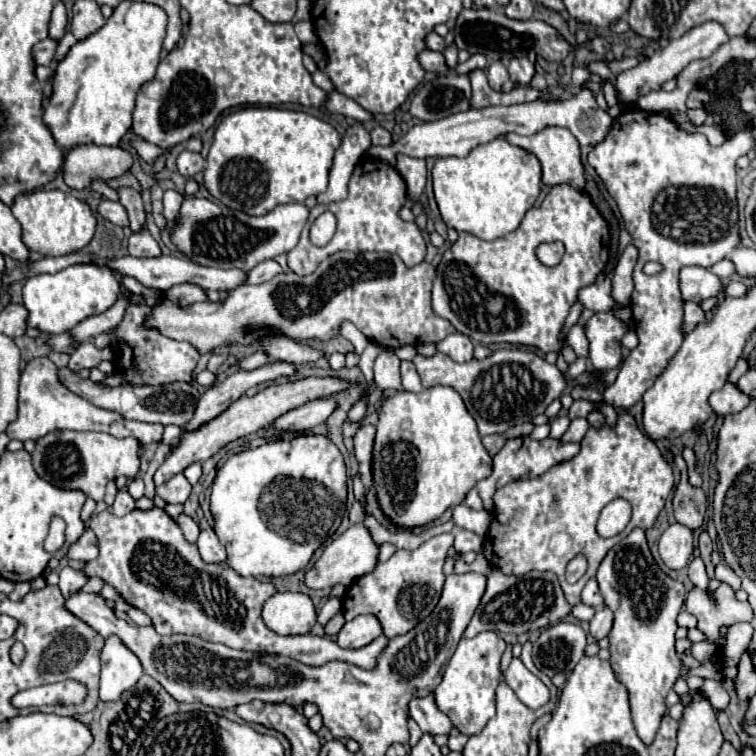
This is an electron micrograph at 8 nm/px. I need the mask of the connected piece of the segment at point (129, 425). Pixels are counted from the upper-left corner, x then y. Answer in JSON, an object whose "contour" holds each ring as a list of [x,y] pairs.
{"contour":[[[48,357],[34,359],[26,365],[22,377],[20,377],[20,395],[18,395],[18,417],[12,421],[6,429],[6,435],[10,439],[18,441],[36,441],[44,437],[50,431],[60,429],[72,429],[72,431],[104,431],[114,437],[136,437],[140,443],[158,443],[162,439],[162,427],[140,423],[140,421],[126,421],[122,415],[116,415],[114,411],[104,411],[88,403],[86,399],[80,399],[72,391],[68,391],[56,377],[56,365]]]}

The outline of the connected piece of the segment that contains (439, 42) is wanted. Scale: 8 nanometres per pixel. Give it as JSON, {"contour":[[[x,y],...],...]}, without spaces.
{"contour":[[[430,31],[426,37],[424,37],[424,43],[426,43],[426,47],[428,49],[432,49],[432,51],[444,51],[444,39],[438,35],[438,33],[434,33],[434,31]]]}

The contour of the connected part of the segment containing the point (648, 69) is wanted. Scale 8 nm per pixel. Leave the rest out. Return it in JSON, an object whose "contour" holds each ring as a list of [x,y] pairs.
{"contour":[[[706,21],[690,31],[686,31],[682,37],[678,39],[670,39],[664,47],[660,47],[658,51],[654,51],[648,59],[640,61],[634,69],[628,69],[628,71],[622,71],[618,75],[618,81],[616,81],[616,91],[618,91],[618,101],[622,103],[634,103],[638,97],[642,95],[648,95],[650,91],[656,91],[662,87],[664,81],[668,79],[674,79],[690,61],[696,61],[696,59],[706,59],[710,57],[720,45],[728,43],[728,33],[724,31],[724,27],[718,23],[718,21]]]}

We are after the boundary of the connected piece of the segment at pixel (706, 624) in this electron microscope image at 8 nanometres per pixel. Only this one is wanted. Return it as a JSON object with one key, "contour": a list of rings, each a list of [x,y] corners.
{"contour":[[[722,583],[712,595],[706,595],[694,587],[686,599],[686,611],[698,619],[696,627],[718,647],[724,645],[720,627],[732,627],[734,623],[752,621],[754,617],[750,603],[734,599],[734,589],[726,583]]]}

